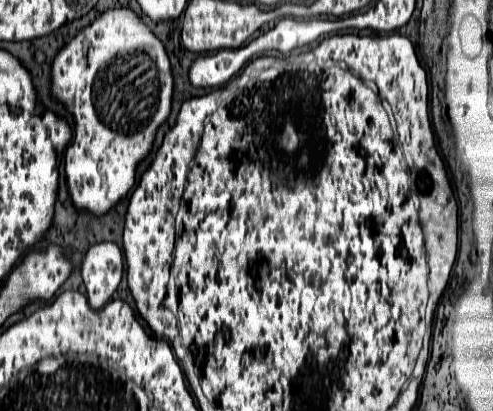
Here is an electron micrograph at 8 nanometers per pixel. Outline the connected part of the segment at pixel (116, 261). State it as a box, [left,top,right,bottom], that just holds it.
[81,242,123,308]

